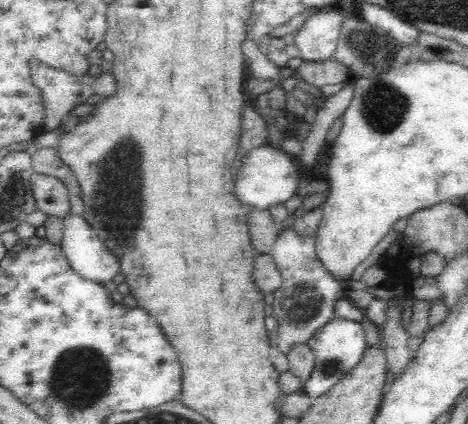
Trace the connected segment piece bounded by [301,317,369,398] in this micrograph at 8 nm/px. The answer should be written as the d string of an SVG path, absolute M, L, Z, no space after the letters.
M336 317L327 322L322 328L319 328L307 345L315 356L315 366L310 376L310 380L302 386L302 391L314 398L319 394L325 394L330 390L343 376L352 370L364 358L367 353L368 341L363 331L361 322L347 320L343 317Z

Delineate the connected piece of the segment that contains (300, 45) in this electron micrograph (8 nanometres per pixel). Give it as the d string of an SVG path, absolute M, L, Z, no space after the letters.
M311 8L302 26L293 32L294 42L303 60L324 60L332 57L338 40L342 14L334 8Z

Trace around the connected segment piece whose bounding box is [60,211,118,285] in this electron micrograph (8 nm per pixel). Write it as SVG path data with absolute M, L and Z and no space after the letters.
M68 211L63 217L60 246L70 268L86 280L110 283L112 276L118 274L115 258L82 215Z

